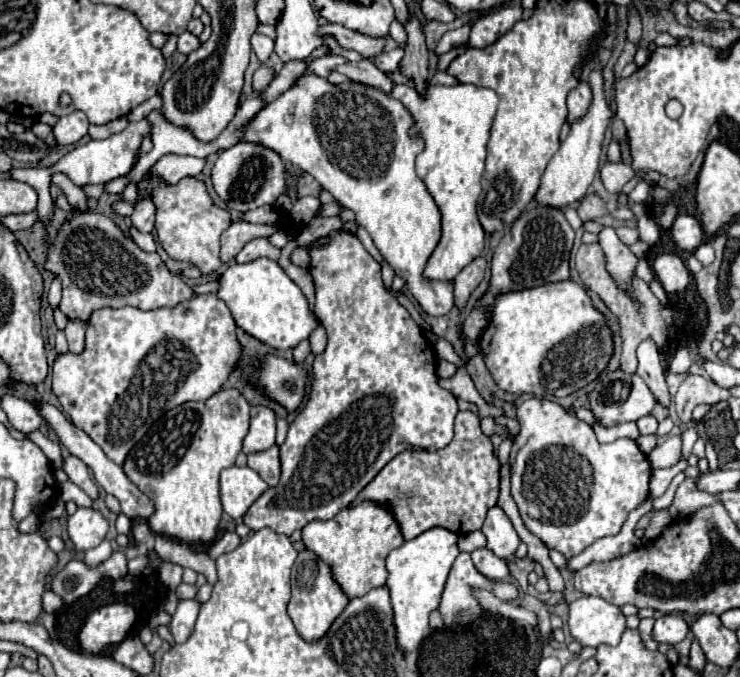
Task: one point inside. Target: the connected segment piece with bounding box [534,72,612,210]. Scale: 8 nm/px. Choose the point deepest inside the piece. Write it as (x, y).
(569, 174)

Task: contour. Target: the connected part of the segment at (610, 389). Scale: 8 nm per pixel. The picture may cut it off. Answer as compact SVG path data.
M622 370L610 372L602 378L602 382L596 384L596 388L590 392L592 412L602 424L614 424L614 422L628 422L638 420L652 412L652 408L658 404L656 396L650 392L646 382L638 374L626 374Z

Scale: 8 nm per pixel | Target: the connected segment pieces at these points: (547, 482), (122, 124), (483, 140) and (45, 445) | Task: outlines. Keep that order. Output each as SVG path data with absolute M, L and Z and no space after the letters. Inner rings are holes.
M528 398L518 408L520 434L514 438L518 450L512 446L510 472L512 472L512 498L520 508L526 528L536 534L548 548L562 552L566 558L580 554L594 540L614 536L624 526L628 514L648 498L650 462L632 438L618 438L610 444L600 444L592 426L566 412L558 402L546 398Z
M126 116L116 118L116 120L110 120L110 122L100 124L100 126L92 124L92 126L90 126L90 136L92 136L94 140L106 139L113 134L122 132L126 126L128 126L128 118L126 118Z
M394 84L390 96L400 100L412 114L414 124L410 136L420 136L424 140L424 150L416 158L416 172L424 180L442 214L442 238L426 264L424 276L452 280L484 250L486 234L478 222L476 206L482 192L480 178L484 172L486 144L496 116L498 96L494 90L476 84L428 84L424 92L406 84Z
M40 430L28 434L28 438L30 438L32 442L36 442L36 444L44 450L46 458L54 464L54 468L60 468L60 466L62 466L62 454L60 454L60 444L58 444L58 442L48 440Z

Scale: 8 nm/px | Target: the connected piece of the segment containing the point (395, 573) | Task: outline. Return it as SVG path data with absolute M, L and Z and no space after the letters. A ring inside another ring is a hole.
M430 528L416 536L410 542L404 542L400 548L392 550L386 568L390 572L386 586L390 588L392 608L394 608L394 624L398 632L398 646L408 654L412 652L428 634L428 618L438 608L440 596L446 584L446 576L452 568L452 562L460 554L458 550L458 534L446 528Z

